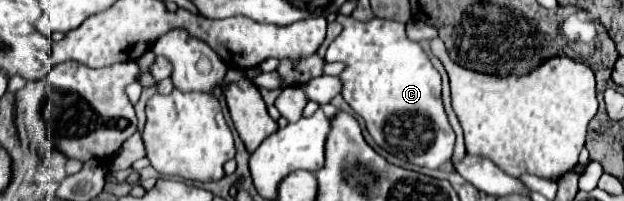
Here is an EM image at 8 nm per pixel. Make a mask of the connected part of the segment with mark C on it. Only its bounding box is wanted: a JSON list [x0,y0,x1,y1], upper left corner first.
[325,16,455,168]

